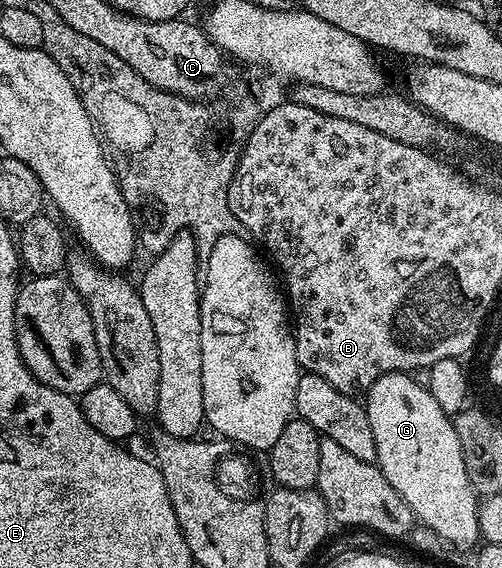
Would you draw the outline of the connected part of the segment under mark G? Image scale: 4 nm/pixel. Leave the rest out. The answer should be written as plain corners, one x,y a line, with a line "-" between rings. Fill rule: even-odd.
390,372
377,378
377,382
373,382
373,386
365,393
369,426
373,429
373,442
377,442
375,463
385,474
389,486
393,486
397,494
401,494
418,523
429,526
429,530
439,535
440,541
447,543
448,540
459,548
467,548
474,540
480,539
480,501
465,470
465,458
452,417
447,416
441,406
437,406
426,383
419,381
418,384
415,379
414,375
405,372

